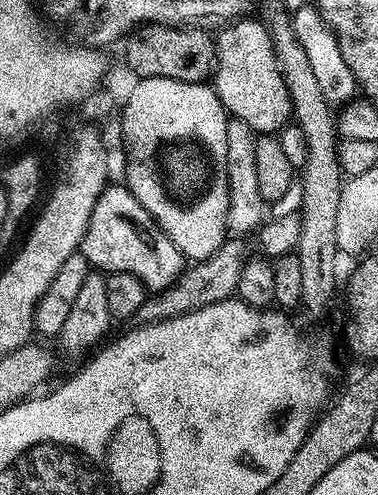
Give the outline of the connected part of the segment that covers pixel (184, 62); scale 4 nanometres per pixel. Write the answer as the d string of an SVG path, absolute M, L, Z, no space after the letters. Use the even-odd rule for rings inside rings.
M151 24L137 28L123 41L124 60L133 77L170 78L182 82L203 84L213 75L216 66L216 41L200 26L165 28Z

